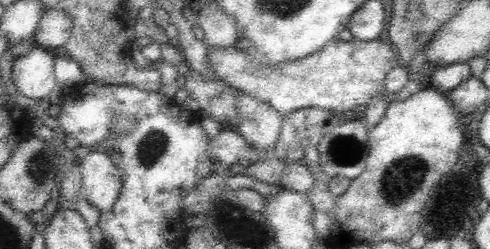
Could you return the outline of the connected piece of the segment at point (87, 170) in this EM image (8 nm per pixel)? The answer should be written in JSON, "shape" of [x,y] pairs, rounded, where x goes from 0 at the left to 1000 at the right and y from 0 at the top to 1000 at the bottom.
{"shape":[[[184,598],[161,663],[169,731],[165,779],[178,815],[206,855],[224,843],[249,763],[251,671],[233,663],[224,606],[192,598]]]}

